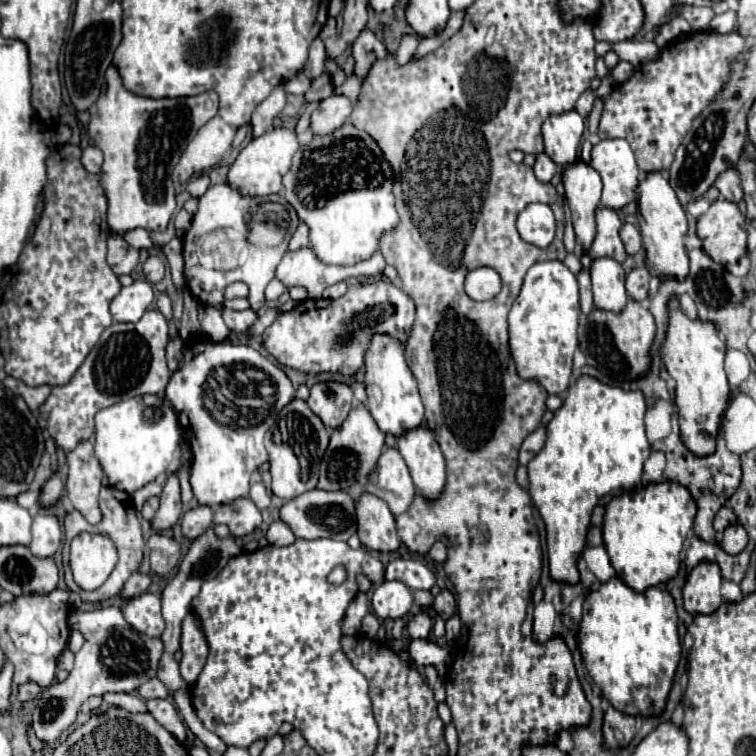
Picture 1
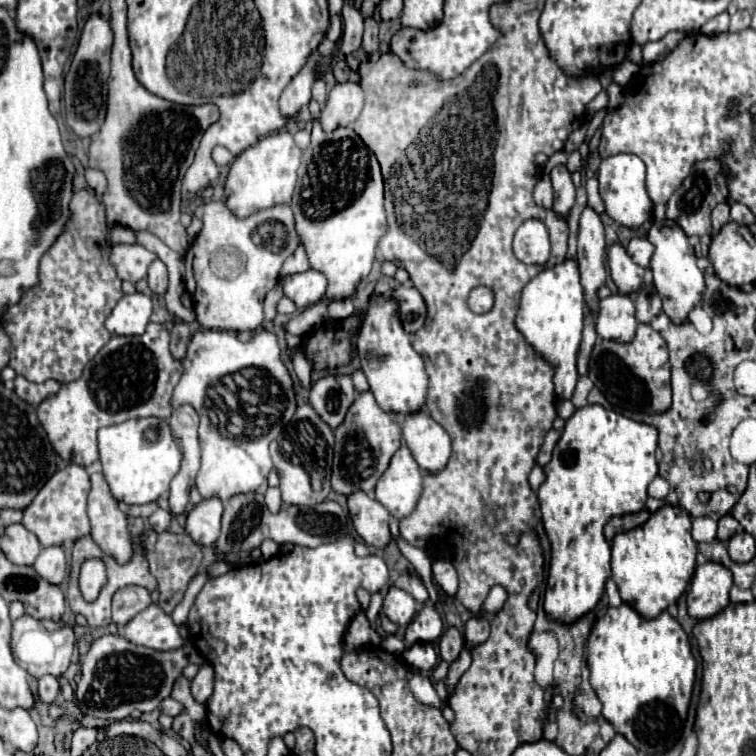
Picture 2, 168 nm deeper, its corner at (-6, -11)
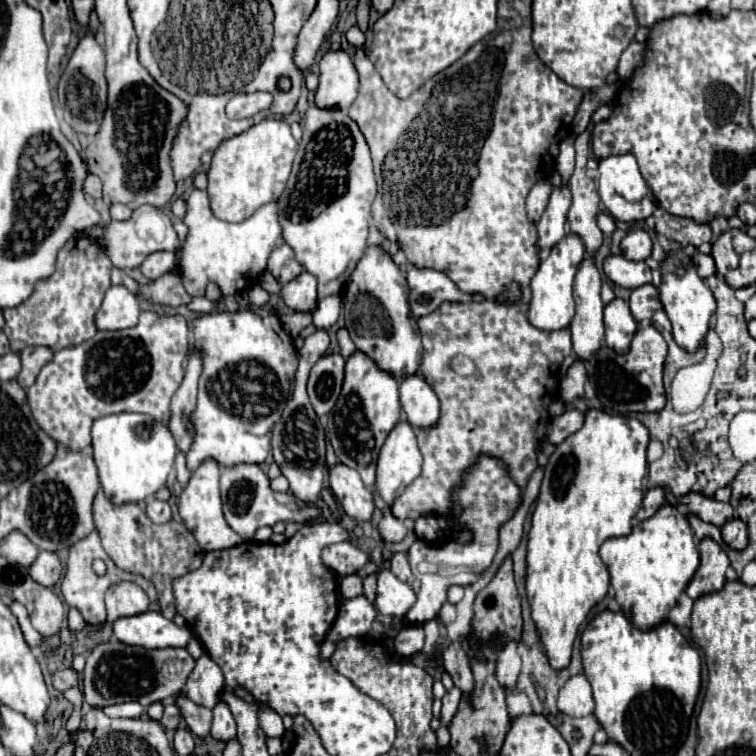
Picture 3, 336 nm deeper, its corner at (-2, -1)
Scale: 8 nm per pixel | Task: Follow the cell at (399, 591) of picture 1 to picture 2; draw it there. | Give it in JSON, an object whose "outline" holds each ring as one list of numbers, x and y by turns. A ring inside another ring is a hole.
{"outline":[[391,586,387,596,385,596,385,600,383,600,381,612,391,622,395,622,397,626,407,626,413,620,415,612,417,612,417,604,415,604,415,600,407,592,403,592,401,588]]}

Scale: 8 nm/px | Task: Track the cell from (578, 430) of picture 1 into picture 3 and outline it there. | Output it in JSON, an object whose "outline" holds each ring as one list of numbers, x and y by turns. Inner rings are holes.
{"outline":[[591,408,585,414,583,428,567,436,555,448,545,466,545,478,527,540,525,588,531,604,533,622,553,670,563,670,565,666,569,666,579,626,583,624,591,608,599,604,609,590,609,570,599,558,599,548,607,538,627,536,631,532,631,522,643,502,641,480,647,474,647,444,649,430,637,418,611,416]]}

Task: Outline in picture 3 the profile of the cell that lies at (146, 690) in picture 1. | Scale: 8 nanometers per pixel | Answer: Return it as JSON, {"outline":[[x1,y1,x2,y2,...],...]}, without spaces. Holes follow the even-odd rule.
{"outline":[[183,694,177,698,177,706,181,710,181,716,187,722,187,728,199,736,205,738,209,736,209,728,211,728,211,710,205,706,199,706,195,702,191,702,189,698,185,698]]}

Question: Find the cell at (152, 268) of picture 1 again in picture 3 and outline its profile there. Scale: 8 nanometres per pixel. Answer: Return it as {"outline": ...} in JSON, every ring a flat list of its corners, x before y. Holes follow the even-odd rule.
{"outline":[[153,252,141,264,141,272,149,280,157,280,159,276,167,274,175,266,175,252]]}

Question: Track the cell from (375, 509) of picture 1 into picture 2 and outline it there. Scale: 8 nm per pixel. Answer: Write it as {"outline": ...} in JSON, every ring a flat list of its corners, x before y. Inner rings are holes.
{"outline":[[353,492,347,498,349,514,353,518,353,526,357,534,363,538,367,546,375,548,387,548,387,544,393,540,389,532,391,514,387,508,383,508,377,500,369,498,365,492]]}

